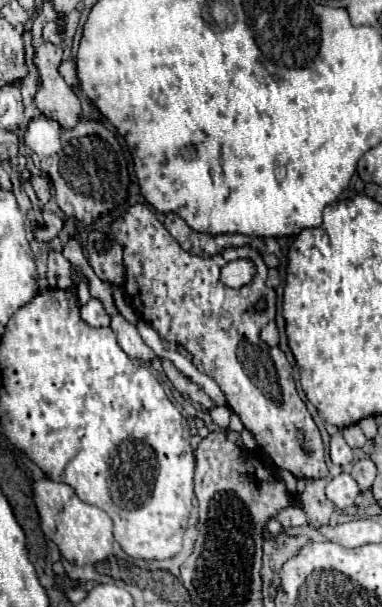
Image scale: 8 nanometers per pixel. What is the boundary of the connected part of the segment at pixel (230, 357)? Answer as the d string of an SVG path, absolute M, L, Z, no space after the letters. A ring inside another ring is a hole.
M146 204L130 206L122 216L118 216L110 224L110 234L124 250L124 296L130 306L142 316L150 326L166 340L166 334L176 334L176 342L184 346L192 354L194 366L208 374L228 398L228 406L240 416L242 424L254 434L258 446L270 454L276 466L290 470L296 478L326 478L328 468L324 462L324 444L314 424L306 404L296 392L292 380L292 368L286 354L278 346L268 346L260 340L260 330L268 324L268 314L276 314L276 292L266 286L268 268L256 248L242 246L242 248L228 248L218 256L200 258L184 252L180 244L168 234L164 224L156 218L156 214ZM236 258L248 258L256 264L256 276L250 284L232 290L220 282L220 268ZM132 290L138 290L138 296L132 296Z

